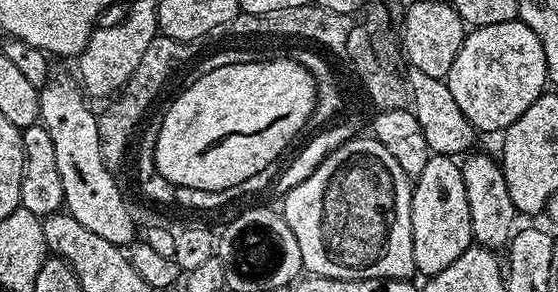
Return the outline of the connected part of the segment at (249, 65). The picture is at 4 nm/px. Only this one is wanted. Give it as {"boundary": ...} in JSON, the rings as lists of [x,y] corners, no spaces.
{"boundary":[[[273,55],[263,61],[234,59],[230,65],[217,65],[195,78],[170,103],[153,145],[156,176],[175,186],[198,188],[199,191],[234,187],[257,173],[265,173],[268,165],[296,139],[297,132],[310,124],[316,107],[317,82],[300,60]]]}

